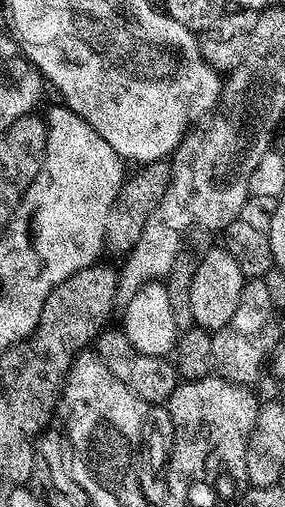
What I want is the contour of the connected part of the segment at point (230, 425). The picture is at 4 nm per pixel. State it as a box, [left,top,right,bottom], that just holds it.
[168,377,260,475]

